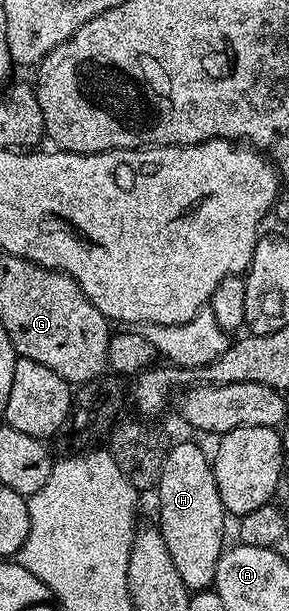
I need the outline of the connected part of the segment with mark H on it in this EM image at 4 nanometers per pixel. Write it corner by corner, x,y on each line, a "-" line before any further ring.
174,441
165,457
163,472
155,487
156,494
157,518
161,521
159,529
163,544
167,544
167,552
171,552
175,572
183,576
183,584
190,591
210,589
215,580
215,568
221,559
221,551
227,546
227,515
215,484
210,455
204,454
193,442

